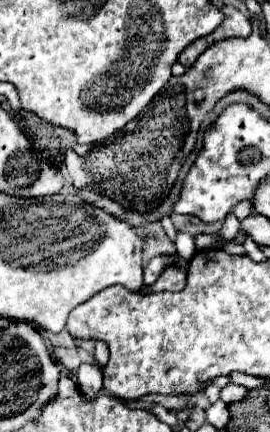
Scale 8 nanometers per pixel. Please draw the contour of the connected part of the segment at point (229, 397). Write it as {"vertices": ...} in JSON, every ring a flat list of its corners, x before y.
{"vertices":[[229,383,227,387,221,389,221,401,225,401,227,405,243,401,247,395,249,395,249,389,245,389,243,385,237,385,237,383]]}

